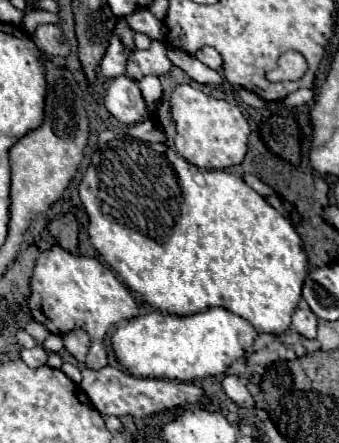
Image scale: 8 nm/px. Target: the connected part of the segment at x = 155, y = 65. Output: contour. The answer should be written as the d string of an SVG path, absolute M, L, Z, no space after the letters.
M162 46L160 50L134 50L134 54L128 60L126 66L126 76L132 80L142 80L144 76L164 76L172 70L172 62L166 58L166 48Z

